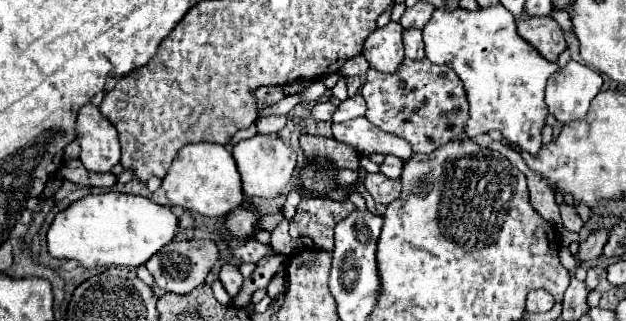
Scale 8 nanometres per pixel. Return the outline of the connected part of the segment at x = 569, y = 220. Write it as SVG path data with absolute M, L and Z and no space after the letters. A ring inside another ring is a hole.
M560 203L560 217L562 217L562 223L564 223L564 227L568 231L576 231L578 233L582 229L582 219L580 219L580 215L578 215L574 205Z

